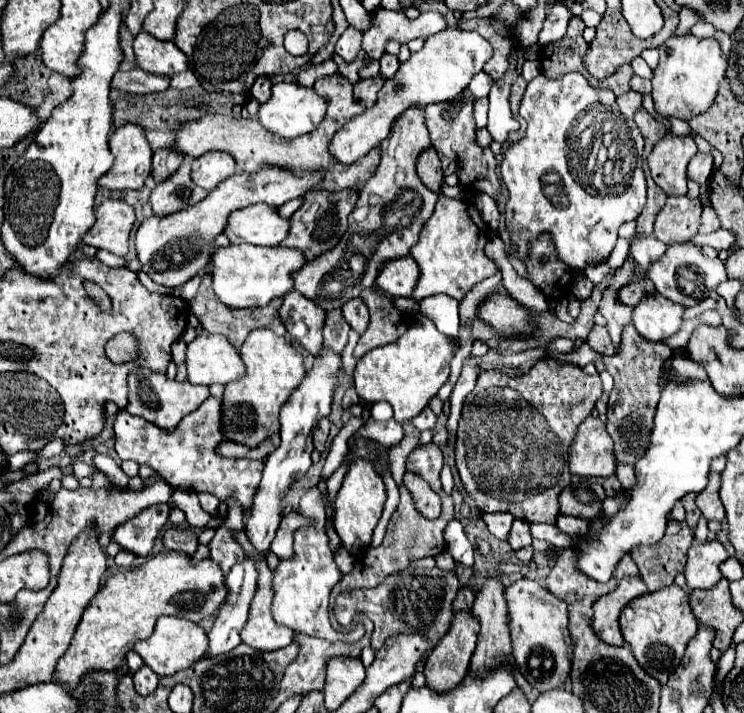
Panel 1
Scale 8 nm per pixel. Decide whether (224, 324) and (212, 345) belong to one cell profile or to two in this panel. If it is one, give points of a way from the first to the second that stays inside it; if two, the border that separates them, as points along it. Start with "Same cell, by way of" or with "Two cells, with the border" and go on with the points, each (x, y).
Two cells, with the border (207, 334), (221, 334), (222, 336), (226, 336), (226, 338), (230, 341), (230, 344), (234, 346), (236, 350), (239, 350)

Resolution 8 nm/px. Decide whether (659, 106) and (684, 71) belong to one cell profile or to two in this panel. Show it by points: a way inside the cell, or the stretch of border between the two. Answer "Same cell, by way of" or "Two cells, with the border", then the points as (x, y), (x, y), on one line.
Same cell, by way of (668, 75)

